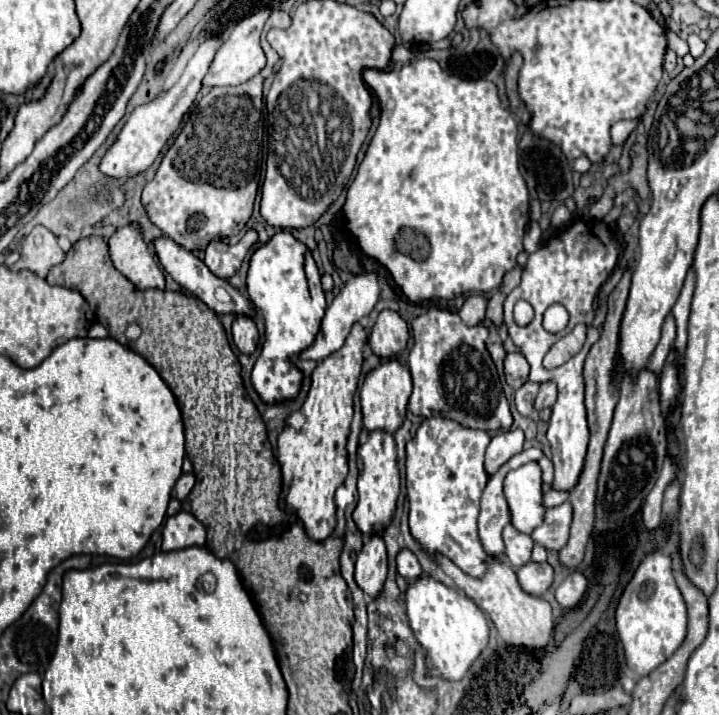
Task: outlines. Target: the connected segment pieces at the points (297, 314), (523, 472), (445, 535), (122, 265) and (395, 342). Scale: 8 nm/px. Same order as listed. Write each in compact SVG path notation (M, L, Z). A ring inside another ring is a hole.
M280 230L254 250L246 284L252 304L258 308L266 324L266 342L252 370L252 384L264 402L292 398L302 384L302 372L292 360L316 340L326 310L316 264L306 244L296 240L290 232Z
M528 462L518 470L510 470L504 478L504 496L510 506L512 524L530 534L542 524L542 472L538 462Z
M442 416L426 418L416 430L414 438L406 444L406 488L410 504L410 534L420 542L422 550L436 562L436 556L446 556L462 572L482 578L486 574L486 552L478 538L478 512L480 496L490 474L484 468L484 454L490 444L490 434L482 430L470 430L454 420Z
M136 222L118 228L110 236L108 246L116 270L122 272L138 290L164 290L164 274Z
M384 310L380 312L372 332L370 332L370 340L368 346L372 348L372 352L386 360L392 358L400 352L406 350L410 340L410 330L406 326L406 322L398 316L398 312L392 310Z

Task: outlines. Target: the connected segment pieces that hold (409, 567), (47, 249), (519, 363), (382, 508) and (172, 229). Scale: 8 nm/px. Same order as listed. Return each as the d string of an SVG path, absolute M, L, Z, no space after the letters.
M402 550L398 554L398 574L408 582L416 582L422 576L422 568L418 564L418 558L410 550Z
M36 226L22 242L20 260L12 264L12 270L32 270L46 278L48 270L64 260L64 250L58 246L58 238L44 226Z
M514 352L514 354L506 356L506 360L504 360L504 376L506 376L506 382L512 388L520 388L528 380L528 372L530 372L530 366L528 366L528 362L526 362L526 358L522 354Z
M370 432L366 444L358 446L358 460L360 460L360 478L358 478L358 504L352 514L358 530L366 536L382 534L396 512L396 500L400 494L400 476L396 466L396 444L394 436L386 432Z
M274 10L262 30L262 48L266 52L268 64L266 68L246 84L240 86L226 86L226 88L212 88L204 100L200 100L192 112L190 120L184 124L180 136L174 140L170 150L166 152L156 176L144 186L142 202L146 208L148 218L176 244L180 244L186 250L204 250L210 240L218 238L230 238L244 230L246 222L252 216L254 198L258 192L260 182L260 144L256 142L254 130L258 128L258 122L262 120L262 82L272 74L274 64L280 60L278 52L268 44L266 34L272 28L288 28L292 24L292 18L282 12Z

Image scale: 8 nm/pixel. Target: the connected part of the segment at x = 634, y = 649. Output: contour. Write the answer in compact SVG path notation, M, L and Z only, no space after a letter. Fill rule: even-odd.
M652 552L640 562L620 596L616 628L624 646L626 664L640 676L650 674L678 650L686 636L686 604L674 582L670 556Z

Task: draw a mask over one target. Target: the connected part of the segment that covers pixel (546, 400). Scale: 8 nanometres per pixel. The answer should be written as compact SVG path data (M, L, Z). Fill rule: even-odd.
M542 382L540 384L540 392L538 392L538 398L536 398L536 410L542 410L542 408L552 408L554 400L556 400L556 394L558 394L558 388L554 382Z

